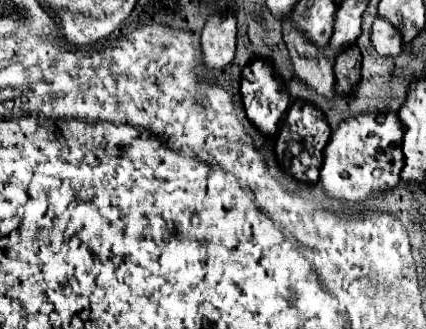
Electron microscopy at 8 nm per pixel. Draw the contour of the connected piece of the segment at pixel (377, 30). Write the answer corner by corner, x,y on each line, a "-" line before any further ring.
379,16
375,18
371,28
371,42
381,56
395,56
397,52
401,52
401,46
403,46
401,32
397,32
393,24
389,24

